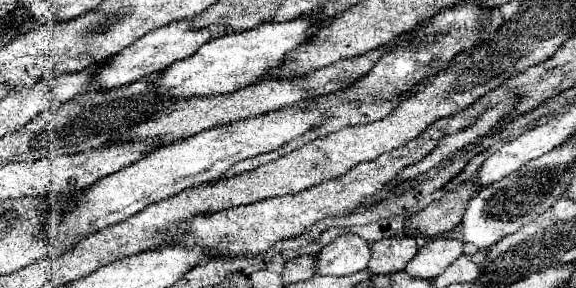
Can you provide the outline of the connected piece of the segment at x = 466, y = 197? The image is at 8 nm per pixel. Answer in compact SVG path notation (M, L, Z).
M471 181L459 183L457 189L449 191L443 199L433 201L423 211L407 219L407 233L413 235L413 231L419 231L423 235L443 235L445 231L451 231L461 223L467 203L479 191L481 189L475 187L475 183Z

